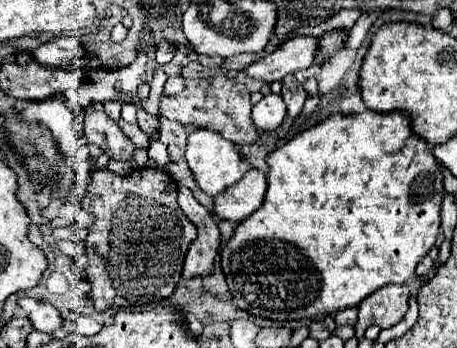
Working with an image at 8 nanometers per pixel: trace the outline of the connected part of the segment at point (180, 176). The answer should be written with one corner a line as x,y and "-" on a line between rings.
181,159
181,161
177,161
177,163
171,163
165,171
167,171
169,175
173,175
173,179
175,179
175,183
177,183
179,187
185,185
185,187
189,187
191,191
199,189
199,185
195,183
195,179
193,179
193,175
191,175
191,169
187,167
187,161
185,161
185,159

